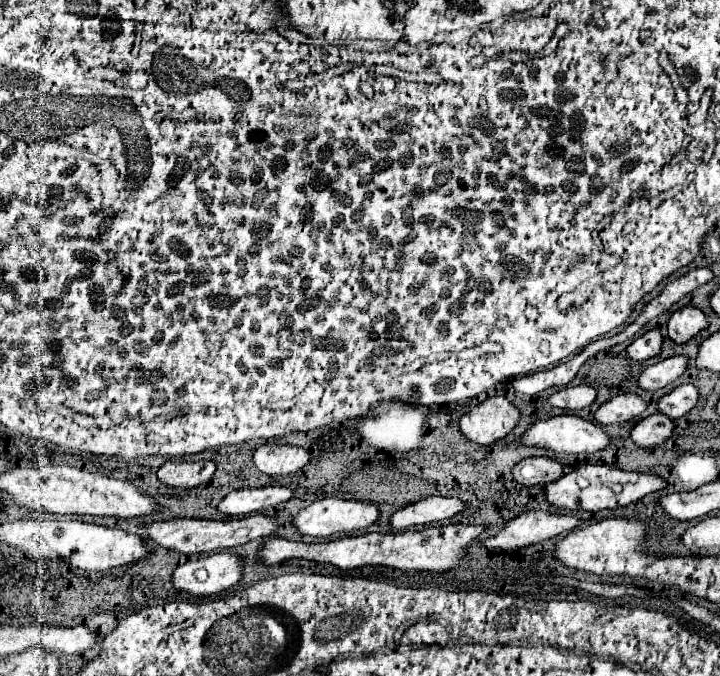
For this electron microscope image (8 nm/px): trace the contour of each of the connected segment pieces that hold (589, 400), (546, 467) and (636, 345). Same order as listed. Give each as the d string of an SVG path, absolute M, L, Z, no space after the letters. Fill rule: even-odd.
M578 385L578 387L564 387L556 391L550 397L550 405L566 409L566 411L580 411L584 407L590 407L596 399L596 389L590 385Z
M544 455L544 457L530 457L522 459L514 469L512 475L522 485L546 485L550 481L556 481L564 475L562 463L556 459Z
M652 329L652 331L644 333L642 337L636 337L630 343L628 355L630 355L630 359L646 361L650 357L656 357L660 353L660 347L662 347L662 335L658 329Z

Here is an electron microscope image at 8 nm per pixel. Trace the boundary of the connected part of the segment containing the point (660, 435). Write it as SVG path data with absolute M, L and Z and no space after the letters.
M654 413L642 421L636 423L630 437L634 443L642 447L658 447L664 441L668 441L674 433L674 421L664 413Z

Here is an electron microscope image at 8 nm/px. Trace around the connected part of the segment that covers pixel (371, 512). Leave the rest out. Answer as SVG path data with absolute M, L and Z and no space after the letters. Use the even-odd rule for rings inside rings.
M328 497L312 503L300 511L294 525L302 535L330 537L348 531L360 531L374 525L380 517L378 507L364 501L348 501L340 497Z

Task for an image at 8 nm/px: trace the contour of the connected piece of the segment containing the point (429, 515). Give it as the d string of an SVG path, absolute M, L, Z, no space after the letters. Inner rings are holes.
M426 497L418 503L412 503L390 517L390 525L394 531L410 529L416 525L428 525L436 521L450 519L460 515L466 509L466 503L458 497Z

